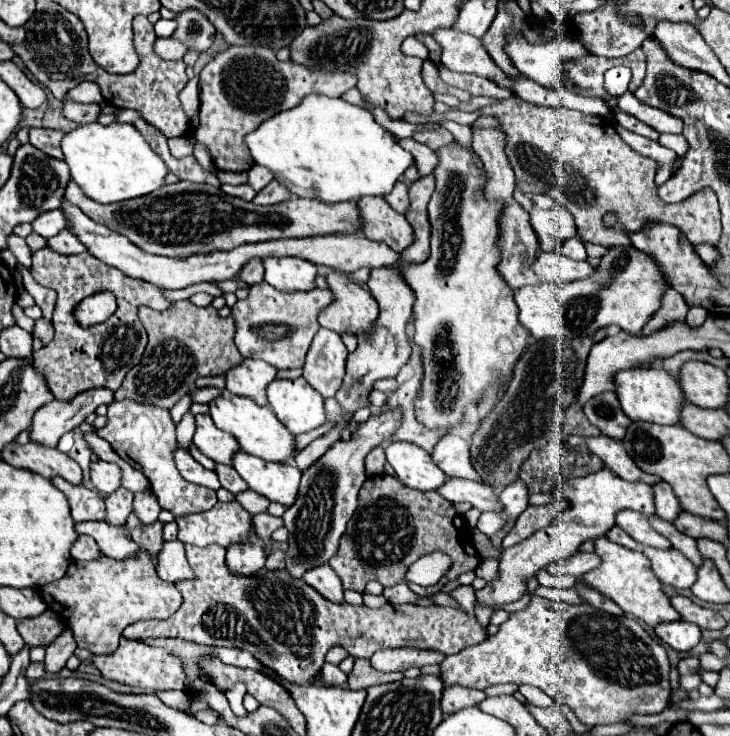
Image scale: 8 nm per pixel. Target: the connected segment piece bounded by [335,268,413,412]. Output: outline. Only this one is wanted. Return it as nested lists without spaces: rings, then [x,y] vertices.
[[[371,270],[371,278],[367,282],[369,292],[373,298],[379,302],[379,318],[375,322],[373,334],[361,336],[359,346],[353,354],[347,356],[347,374],[343,378],[343,386],[337,392],[337,402],[341,404],[343,410],[359,410],[359,408],[369,408],[369,394],[373,390],[373,384],[379,378],[393,378],[397,376],[399,368],[409,360],[411,356],[411,346],[409,338],[405,332],[407,320],[411,318],[411,308],[413,308],[413,290],[401,282],[401,274],[397,270]]]

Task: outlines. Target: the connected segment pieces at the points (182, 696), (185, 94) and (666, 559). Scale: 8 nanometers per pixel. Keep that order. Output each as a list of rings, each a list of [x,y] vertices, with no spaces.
[[[169,690],[169,692],[157,692],[157,698],[159,700],[165,700],[165,706],[169,708],[177,708],[177,710],[187,710],[189,704],[191,704],[191,698],[189,694],[185,692],[177,692],[177,690]]]
[[[195,76],[193,80],[189,80],[189,84],[185,86],[185,90],[181,92],[181,104],[183,104],[183,110],[187,110],[187,112],[197,112],[197,110],[199,110],[197,76]]]
[[[643,548],[643,554],[653,564],[655,576],[669,586],[675,586],[679,590],[687,590],[693,586],[697,580],[697,568],[685,558],[679,550],[653,550],[653,548]]]

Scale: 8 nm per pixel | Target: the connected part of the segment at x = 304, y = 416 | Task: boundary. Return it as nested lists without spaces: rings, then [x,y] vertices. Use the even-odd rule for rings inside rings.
[[[305,378],[273,380],[267,386],[267,396],[281,424],[293,434],[315,430],[327,422],[323,396],[313,390]]]

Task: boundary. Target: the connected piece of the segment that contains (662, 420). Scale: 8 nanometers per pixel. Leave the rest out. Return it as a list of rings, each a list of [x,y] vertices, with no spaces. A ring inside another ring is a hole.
[[[663,368],[621,370],[615,376],[615,388],[625,414],[633,422],[653,422],[653,424],[665,424],[665,426],[681,424],[681,410],[687,404],[687,400],[679,382]]]

